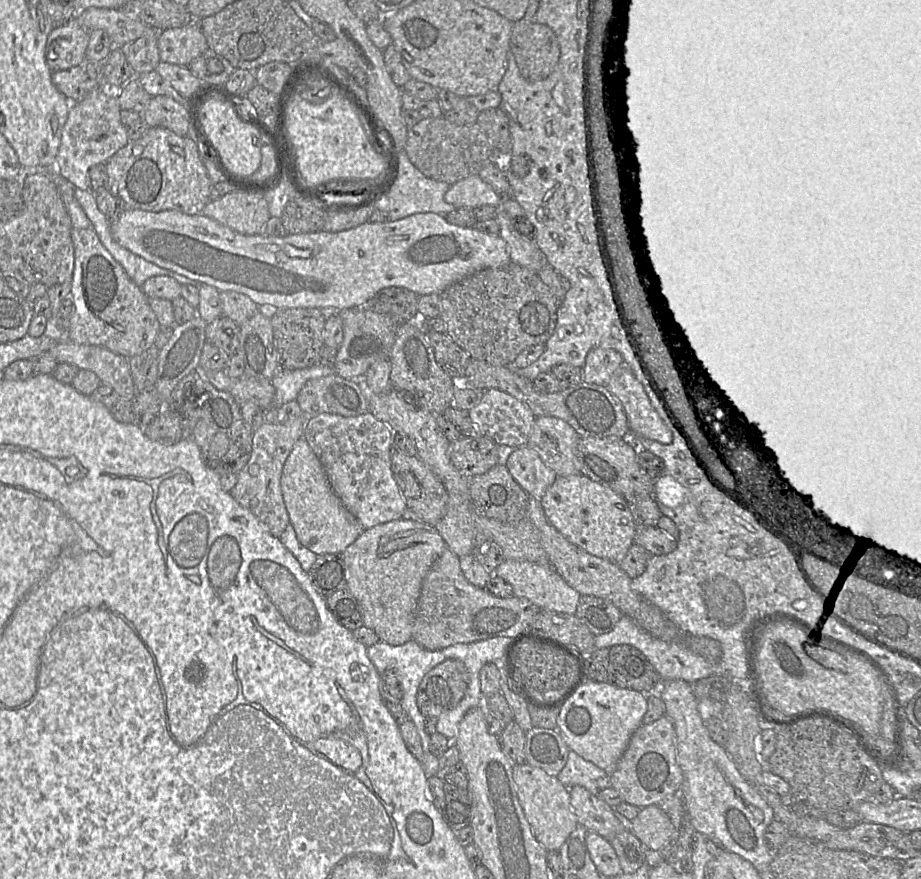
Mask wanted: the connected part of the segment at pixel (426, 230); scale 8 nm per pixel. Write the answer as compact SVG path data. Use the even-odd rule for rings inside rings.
M129 209L111 222L114 240L132 253L157 266L194 281L215 287L219 292L234 291L248 296L261 309L318 308L339 312L365 308L381 289L402 287L418 296L440 294L453 283L485 268L509 263L507 243L497 234L487 234L475 227L453 225L437 213L416 213L395 221L366 221L339 231L274 237L243 235L203 214L188 215L165 210L149 212Z

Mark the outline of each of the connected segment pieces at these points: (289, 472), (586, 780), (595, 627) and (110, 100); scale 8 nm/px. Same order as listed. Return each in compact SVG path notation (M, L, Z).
M303 435L283 466L281 490L298 541L317 555L343 553L365 530L332 490L321 462Z
M569 750L567 762L557 775L557 779L567 788L582 786L591 794L598 796L596 780L608 774L610 773Z
M581 595L575 615L594 636L599 636L610 632L615 627L622 612L607 600Z
M94 89L84 99L71 103L67 121L62 129L56 157L60 175L81 190L91 190L89 169L106 162L129 142L128 127L122 124L121 107L115 92Z

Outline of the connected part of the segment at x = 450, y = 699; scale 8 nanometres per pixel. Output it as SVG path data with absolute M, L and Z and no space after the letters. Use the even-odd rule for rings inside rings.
M447 659L427 672L419 684L416 703L424 717L438 718L463 698L469 683L465 664Z

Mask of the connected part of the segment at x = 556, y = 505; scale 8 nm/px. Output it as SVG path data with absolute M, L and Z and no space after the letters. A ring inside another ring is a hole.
M582 474L558 476L540 499L550 524L587 553L618 563L634 544L636 524L627 500Z

